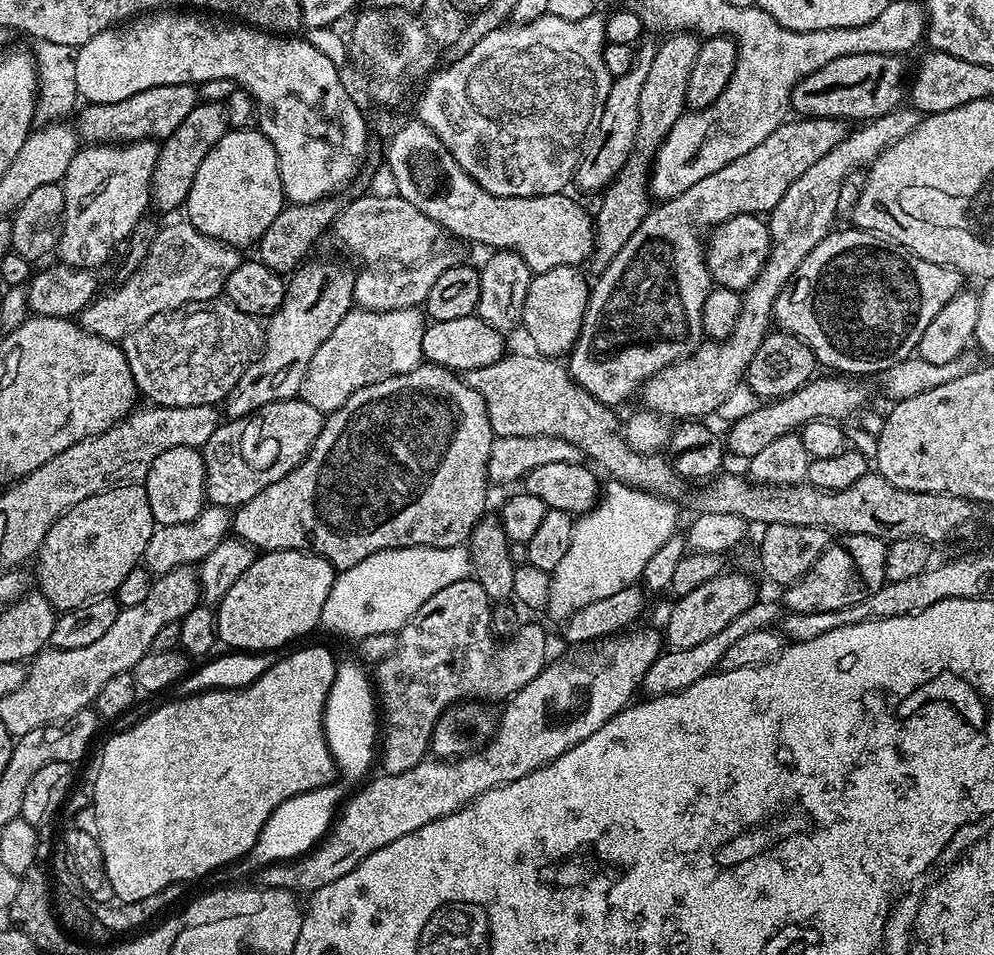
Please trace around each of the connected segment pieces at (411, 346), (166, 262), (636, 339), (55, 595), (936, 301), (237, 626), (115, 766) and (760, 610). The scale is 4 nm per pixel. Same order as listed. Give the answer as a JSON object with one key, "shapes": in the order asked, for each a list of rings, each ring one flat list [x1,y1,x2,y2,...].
{"shapes":[[[353,307,346,318,338,322,334,334,318,346,318,354,310,358,299,399,327,414,342,407,346,398,362,390,362,386,414,370,424,360,422,334,425,327,426,320,419,307,389,312,365,312,363,308]],[[187,222,168,224,152,238,150,254,138,266,130,279,117,283,113,292,97,295,80,311,78,323,90,334,103,340,123,341,125,336,150,318,163,312,173,312,184,304,217,299,223,293,226,280,238,270,242,256,237,249,212,240]],[[789,119,780,124,770,138,758,142,750,154,734,158,730,166,722,166,722,170,702,178,702,182,694,182,690,190,678,194,673,200,657,203,642,226,634,230,630,242,618,250,610,266,606,266,606,270,595,277,596,284,594,280,591,285,584,321,576,345,566,360,568,375,574,383,598,402,617,406,626,403,631,396,635,397,644,383,651,376,657,376,666,366,687,360,702,343,702,306,714,287,712,276,708,273,704,241,706,233,738,214,770,214,774,206,782,202,782,194,790,190,795,180,802,178,802,174,806,174,806,170,810,170,810,166,822,158,822,154,830,154,834,146,847,140,849,131,849,125,843,120]],[[143,483,120,484,102,494,82,498,82,502,59,516,40,544,40,550,34,557,34,580,40,583,38,591,60,612,68,612,99,596,112,596,116,588,122,586,122,578,126,578,126,574,143,561,147,542,157,526,154,514,150,514,150,498,146,498]],[[845,228,848,228,845,232,829,232,818,246,814,246,814,250,810,250,810,254,806,254,806,258,802,258,802,266,798,266,792,279,778,294,774,320,783,331,806,342,817,361,828,367,825,369,852,378,865,378,871,372,882,374,890,370,890,366,902,362,919,349,926,326,936,319,938,310,942,310,946,302,961,292,962,277,953,268,926,262,899,244,887,244,881,237,862,228]],[[265,552,257,555,256,561,226,590,226,594,218,601,216,614,216,634,221,645,229,644,232,650,259,653,280,650,283,644,312,632,320,624,322,606,326,606,326,597,330,595,330,586,334,586,337,569,321,556,310,552]],[[312,644,309,648,300,648,289,656,281,655,270,670,262,674,253,684,244,688,228,691,199,692,164,704,144,716,133,728,125,732,116,732,104,744,100,752,100,765,96,768,96,781,90,784,91,811,96,811,96,830,94,836,100,843,104,859,107,887,117,901,142,902,142,898,150,898,150,894,158,894,158,890,166,890,171,884,187,885,188,880,196,880,223,864,232,864,236,859,247,857,248,851,258,842,258,834,262,834,262,826,266,826,266,818,286,802,286,798,294,798,299,792,309,792,333,783,337,775,336,764,332,761,330,750,324,737,324,707,330,694,330,686,336,677,337,657,332,657,328,648,320,644]],[[764,598,757,600,747,611,743,611,737,618,734,618,729,626,704,642,698,643,697,646,663,651,644,675,641,689,645,691,645,695,653,697,674,693,693,685,699,678,708,676,719,667,723,654,726,654,732,643,738,642,743,635,750,634,754,630,769,628,779,623,783,613,784,608,779,601,766,602]]]}

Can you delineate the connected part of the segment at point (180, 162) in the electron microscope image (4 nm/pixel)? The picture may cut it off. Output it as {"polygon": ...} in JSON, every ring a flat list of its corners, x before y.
{"polygon":[[198,102,190,114,186,114,186,122,174,130,160,144,158,162,152,175,152,199,164,212,172,212,183,205,190,194,190,186,194,182,194,174,198,174,198,166,202,166,202,158,210,154,210,150,224,137,226,131,226,108,223,103]]}

